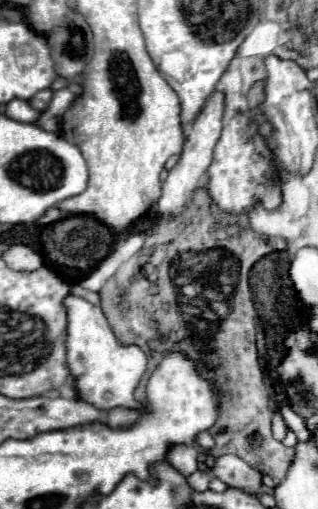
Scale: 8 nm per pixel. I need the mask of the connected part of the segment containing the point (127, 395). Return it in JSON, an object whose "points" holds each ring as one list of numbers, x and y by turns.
{"points":[[70,294,64,298,64,308,68,316,66,362,72,376,78,378,78,396,100,410,110,410,116,406,140,406,134,400,134,388,146,370,146,354,138,346,122,346,116,340,100,306]]}

